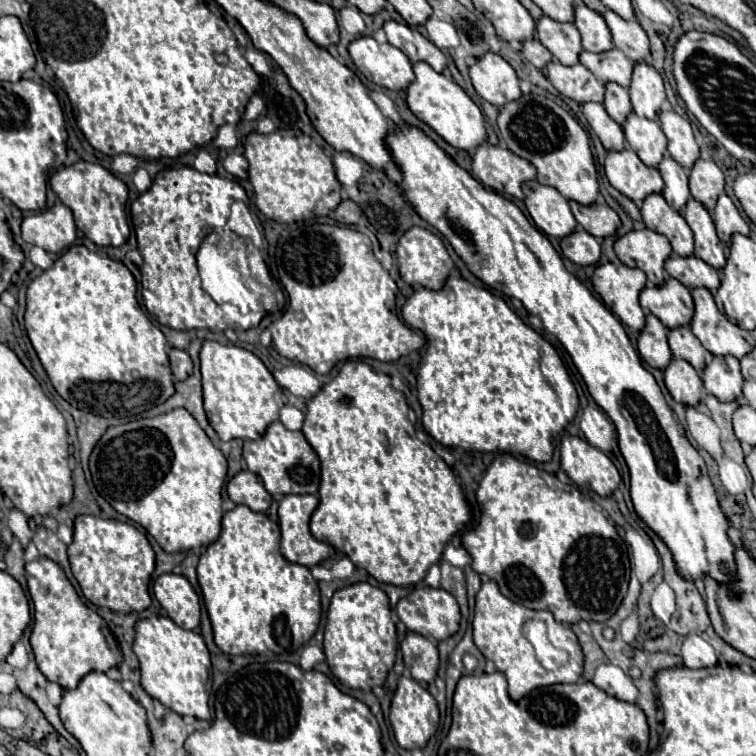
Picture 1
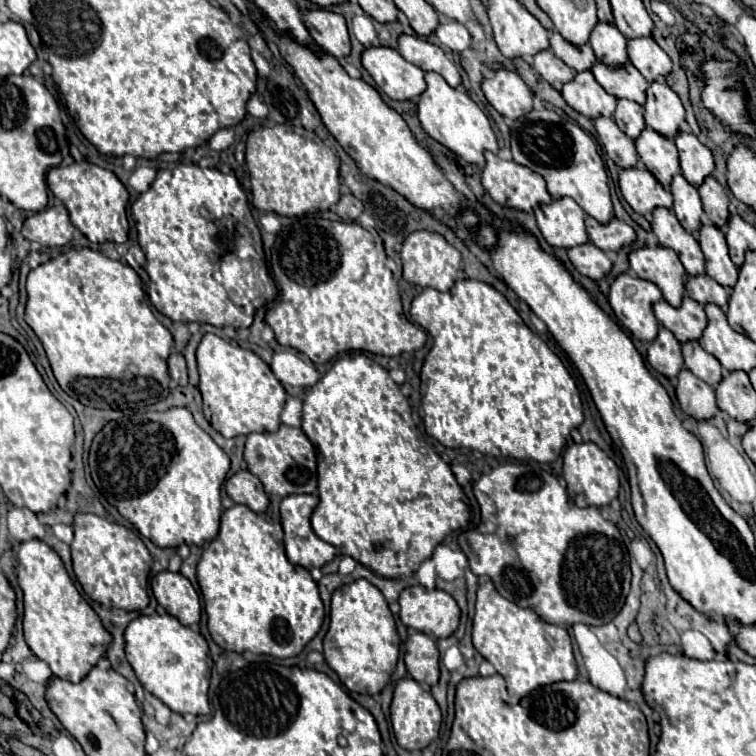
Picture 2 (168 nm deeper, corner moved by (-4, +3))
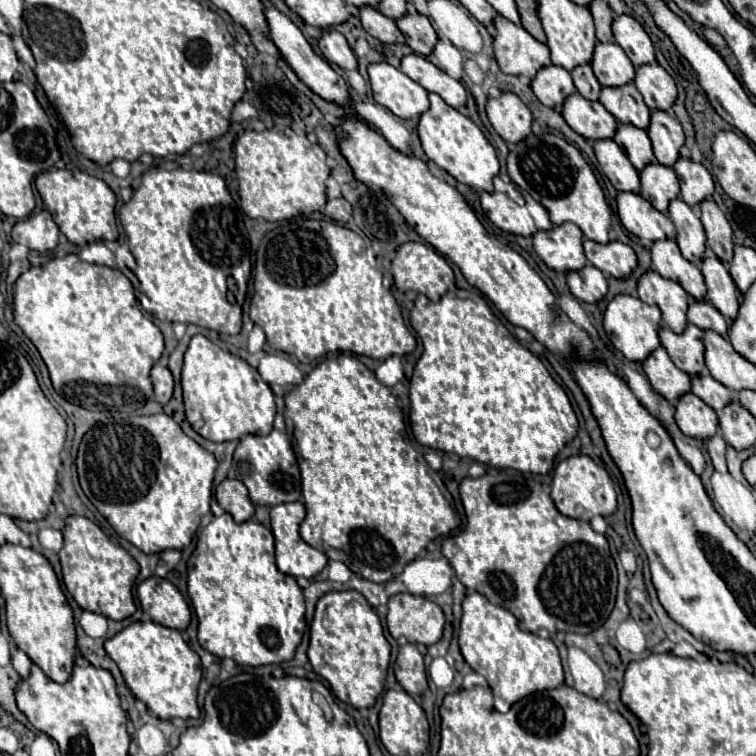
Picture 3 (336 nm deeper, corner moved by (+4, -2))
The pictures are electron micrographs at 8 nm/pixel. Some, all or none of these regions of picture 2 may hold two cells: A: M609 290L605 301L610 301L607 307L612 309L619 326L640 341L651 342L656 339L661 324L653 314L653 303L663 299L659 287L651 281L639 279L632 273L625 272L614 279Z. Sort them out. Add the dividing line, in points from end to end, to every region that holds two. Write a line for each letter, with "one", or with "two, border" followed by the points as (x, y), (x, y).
A: one

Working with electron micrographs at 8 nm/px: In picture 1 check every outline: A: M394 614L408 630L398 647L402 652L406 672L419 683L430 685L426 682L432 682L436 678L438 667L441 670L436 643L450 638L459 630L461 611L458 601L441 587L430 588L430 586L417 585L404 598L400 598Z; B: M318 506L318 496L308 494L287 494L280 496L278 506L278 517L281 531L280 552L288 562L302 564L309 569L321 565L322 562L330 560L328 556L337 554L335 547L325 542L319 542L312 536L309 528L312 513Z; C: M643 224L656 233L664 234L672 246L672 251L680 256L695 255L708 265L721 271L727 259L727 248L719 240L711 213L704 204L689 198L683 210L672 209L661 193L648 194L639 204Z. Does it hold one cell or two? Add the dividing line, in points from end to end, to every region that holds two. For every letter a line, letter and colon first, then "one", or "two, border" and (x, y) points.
A: two, border (408, 631), (415, 631), (430, 637), (436, 642)
B: one
C: two, border (681, 211), (683, 219), (693, 234), (693, 254)

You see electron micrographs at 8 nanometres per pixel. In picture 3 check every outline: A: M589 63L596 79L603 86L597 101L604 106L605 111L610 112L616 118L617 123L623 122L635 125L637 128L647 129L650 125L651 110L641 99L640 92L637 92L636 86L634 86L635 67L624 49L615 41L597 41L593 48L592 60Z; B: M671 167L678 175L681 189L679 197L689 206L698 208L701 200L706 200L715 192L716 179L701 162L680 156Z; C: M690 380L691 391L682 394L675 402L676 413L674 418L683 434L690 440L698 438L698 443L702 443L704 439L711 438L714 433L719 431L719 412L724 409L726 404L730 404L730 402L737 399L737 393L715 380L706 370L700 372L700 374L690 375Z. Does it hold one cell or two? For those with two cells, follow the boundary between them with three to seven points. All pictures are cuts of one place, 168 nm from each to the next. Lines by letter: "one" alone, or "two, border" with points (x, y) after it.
A: two, border (632, 82), (627, 81), (620, 85), (606, 85), (603, 87)
B: one
C: two, border (691, 391), (705, 401), (718, 413)

